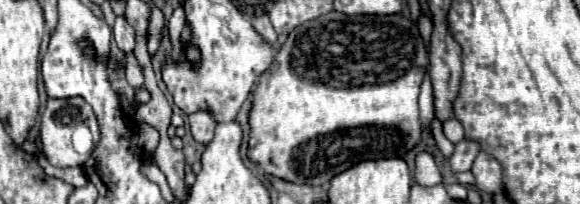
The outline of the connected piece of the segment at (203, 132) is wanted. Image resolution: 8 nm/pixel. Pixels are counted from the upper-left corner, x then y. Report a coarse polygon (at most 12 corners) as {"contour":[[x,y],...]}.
{"contour":[[204,110],[190,114],[190,132],[196,142],[214,138],[216,122]]}

